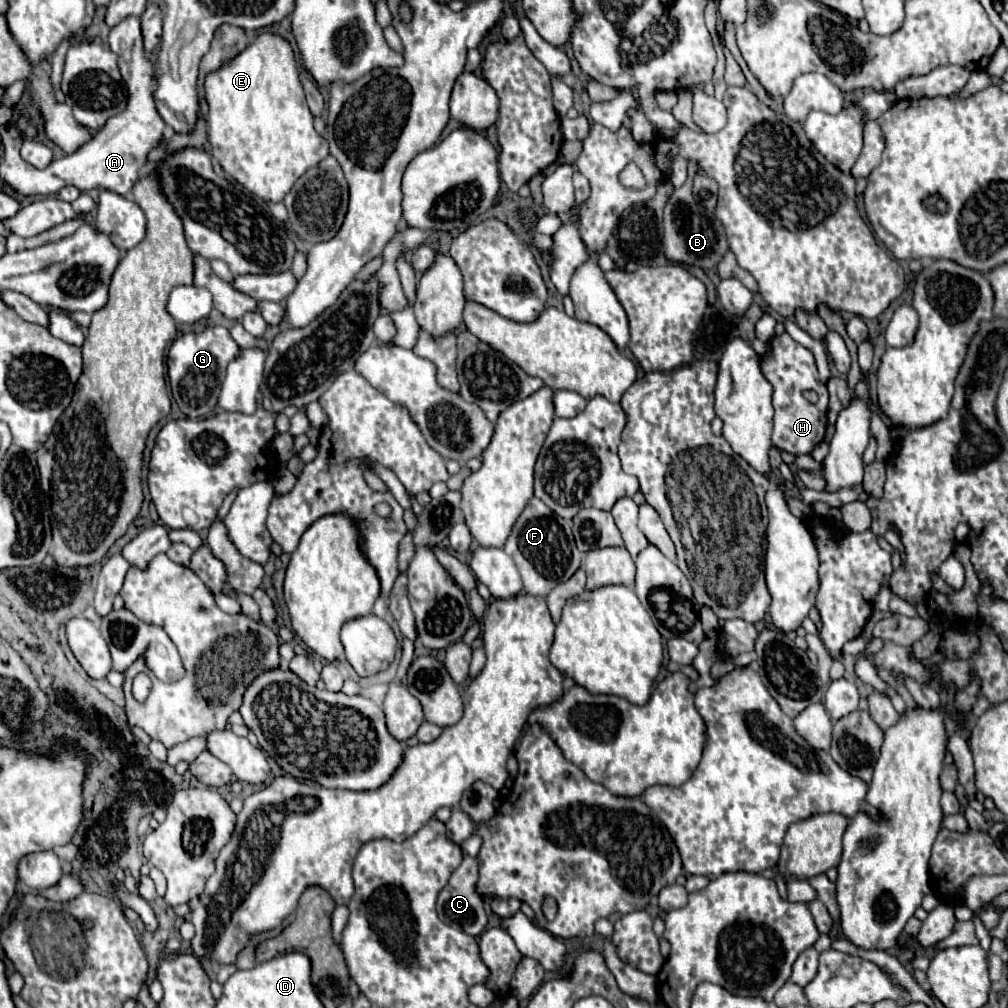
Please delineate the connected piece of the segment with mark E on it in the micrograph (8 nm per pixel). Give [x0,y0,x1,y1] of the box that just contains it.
[205,36,329,202]

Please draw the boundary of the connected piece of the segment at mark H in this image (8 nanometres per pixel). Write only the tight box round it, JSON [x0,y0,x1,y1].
[761,332,827,454]

